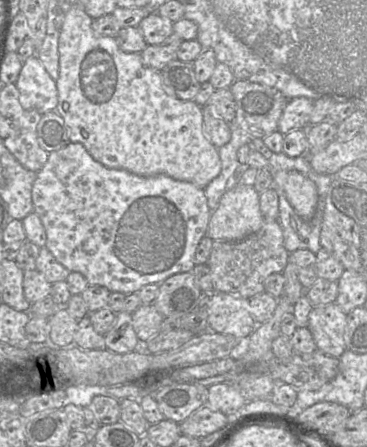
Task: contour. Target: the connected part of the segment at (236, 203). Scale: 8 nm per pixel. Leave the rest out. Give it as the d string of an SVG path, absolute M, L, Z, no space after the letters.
M236 185L227 190L211 213L206 235L237 242L259 231L265 222L259 196L254 186Z

